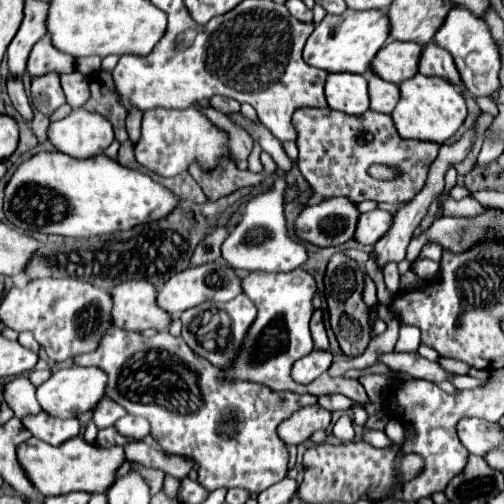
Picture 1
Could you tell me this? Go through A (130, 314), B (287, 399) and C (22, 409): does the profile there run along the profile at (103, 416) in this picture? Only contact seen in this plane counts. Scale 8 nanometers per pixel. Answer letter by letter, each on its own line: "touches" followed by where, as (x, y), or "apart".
A: apart
B: touches (117, 403)
C: apart

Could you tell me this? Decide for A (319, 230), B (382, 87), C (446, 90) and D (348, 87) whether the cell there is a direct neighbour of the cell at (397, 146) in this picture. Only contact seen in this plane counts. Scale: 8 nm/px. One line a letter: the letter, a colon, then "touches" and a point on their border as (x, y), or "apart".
A: touches (340, 196)
B: touches (378, 111)
C: touches (410, 138)
D: touches (346, 113)

